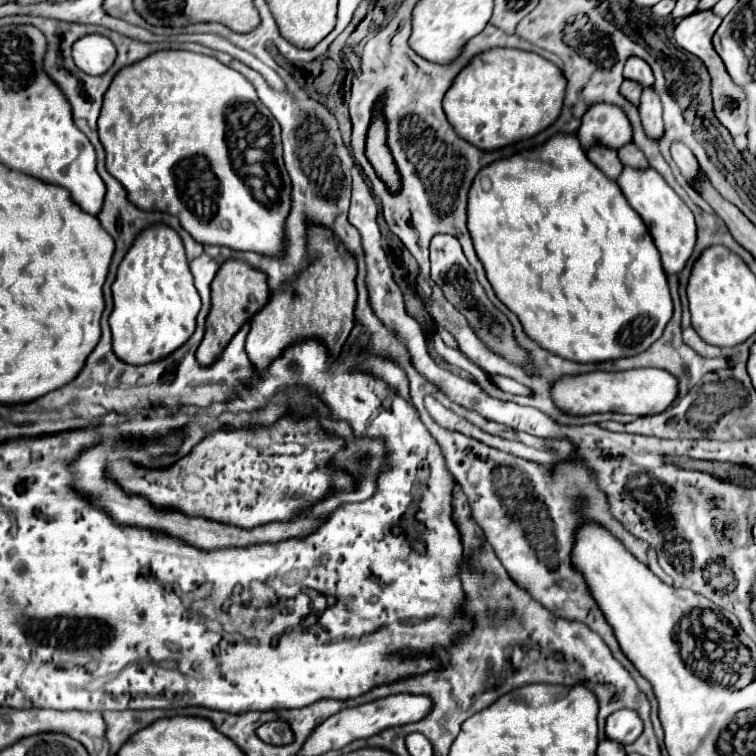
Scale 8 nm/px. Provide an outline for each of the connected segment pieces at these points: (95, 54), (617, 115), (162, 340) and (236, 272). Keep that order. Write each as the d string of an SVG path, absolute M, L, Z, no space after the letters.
M85 35L77 39L71 47L71 53L75 65L91 75L105 73L115 61L115 47L111 39L103 35Z
M599 103L591 105L587 113L583 113L577 135L585 151L595 143L619 149L631 141L631 123L617 105Z
M155 223L135 237L117 269L111 291L113 311L109 325L113 331L113 351L119 359L131 365L151 363L173 353L193 335L201 299L193 285L183 241L171 227Z
M225 261L215 275L215 281L211 283L211 311L207 315L207 329L205 337L197 349L197 361L201 365L209 365L215 359L219 359L221 351L225 345L231 341L231 337L241 329L243 323L251 319L251 315L261 309L269 299L269 285L267 285L267 275L245 261Z

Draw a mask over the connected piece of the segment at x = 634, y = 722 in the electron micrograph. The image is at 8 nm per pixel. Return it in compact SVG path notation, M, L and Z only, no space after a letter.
M619 709L607 717L605 733L609 739L619 741L621 745L629 745L643 733L643 721L635 711Z

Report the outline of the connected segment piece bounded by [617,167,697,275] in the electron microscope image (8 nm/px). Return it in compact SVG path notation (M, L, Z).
M623 169L623 173L619 175L619 187L625 193L629 205L641 215L643 223L647 225L659 255L661 255L661 263L665 273L673 275L679 273L687 259L693 253L695 247L695 239L697 239L697 229L695 229L695 219L693 213L689 211L689 207L679 199L679 195L667 185L667 181L653 169Z

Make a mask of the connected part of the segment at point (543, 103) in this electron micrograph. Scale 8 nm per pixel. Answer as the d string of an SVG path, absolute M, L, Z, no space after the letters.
M493 47L475 55L469 61L469 65L459 71L455 81L451 83L451 89L447 91L447 97L443 99L443 109L455 133L459 133L459 137L471 141L479 149L491 151L521 139L529 139L539 131L543 131L545 127L549 127L561 113L565 85L567 81L561 69L551 61L543 59L541 55L521 51L521 49L511 49L511 47Z

